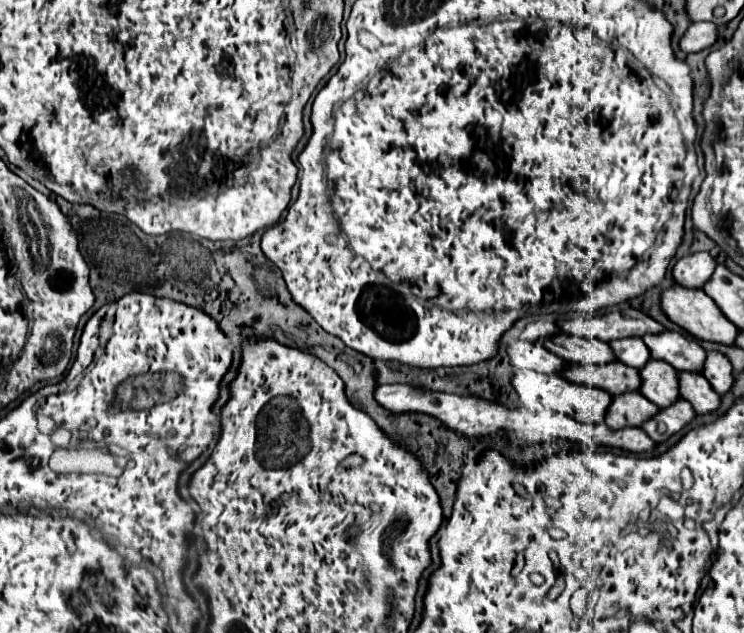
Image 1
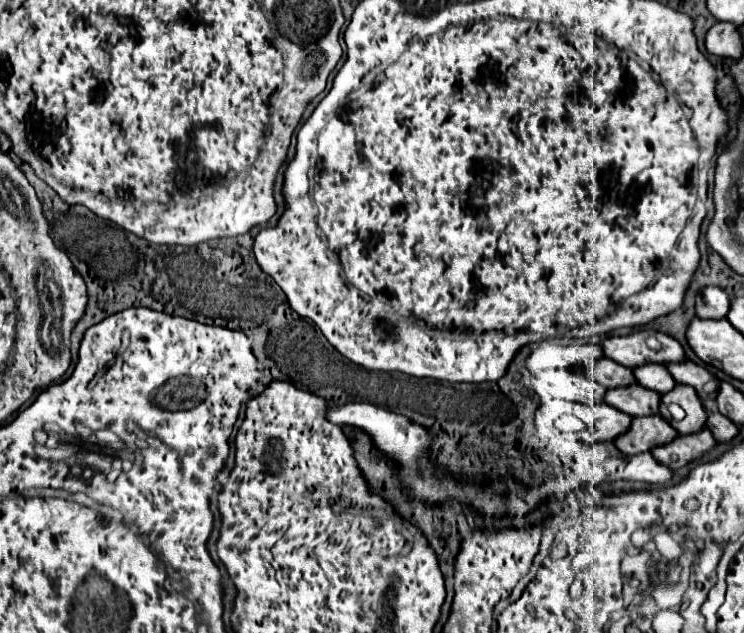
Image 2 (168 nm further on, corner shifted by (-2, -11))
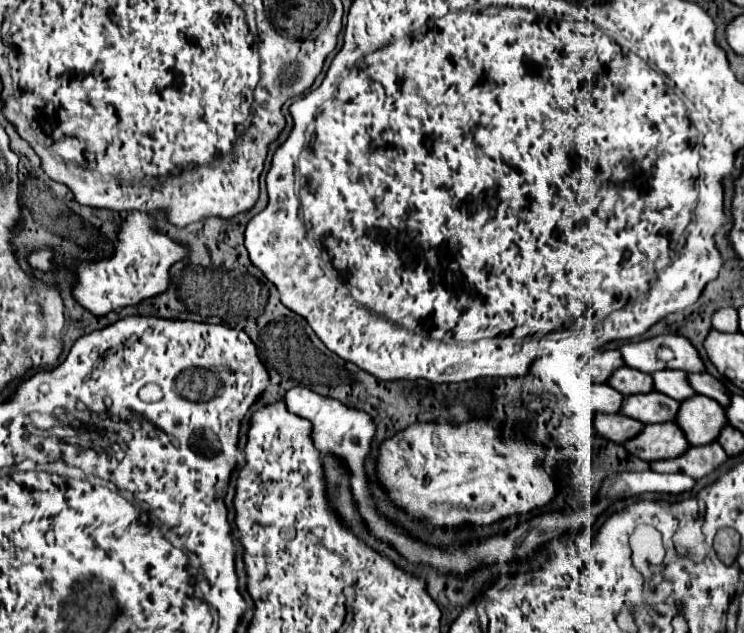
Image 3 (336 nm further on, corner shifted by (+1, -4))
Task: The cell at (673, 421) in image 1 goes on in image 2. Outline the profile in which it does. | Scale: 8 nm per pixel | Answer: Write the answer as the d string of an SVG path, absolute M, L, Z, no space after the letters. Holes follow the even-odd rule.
M702 428L692 434L678 434L668 444L660 444L660 446L652 448L652 456L656 456L656 460L668 464L668 468L676 470L676 468L688 464L690 460L698 458L702 452L706 452L714 444L716 444L716 440L714 440L712 432L708 428Z

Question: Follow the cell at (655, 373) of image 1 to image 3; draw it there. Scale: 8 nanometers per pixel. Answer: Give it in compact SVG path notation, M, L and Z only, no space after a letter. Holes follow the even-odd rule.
M695 395L681 403L677 413L677 425L683 429L691 445L709 445L717 441L721 429L727 425L725 409L709 397Z

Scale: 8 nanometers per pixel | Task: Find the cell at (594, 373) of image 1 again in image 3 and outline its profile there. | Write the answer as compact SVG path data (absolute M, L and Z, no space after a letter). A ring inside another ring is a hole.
M653 391L647 395L629 395L621 413L627 417L633 417L645 425L649 423L669 423L675 421L679 411L679 401L673 401L671 397Z

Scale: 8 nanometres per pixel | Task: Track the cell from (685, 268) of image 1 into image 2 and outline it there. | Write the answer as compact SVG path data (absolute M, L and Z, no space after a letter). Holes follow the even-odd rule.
M704 286L696 296L696 316L724 318L728 314L728 294L720 286Z

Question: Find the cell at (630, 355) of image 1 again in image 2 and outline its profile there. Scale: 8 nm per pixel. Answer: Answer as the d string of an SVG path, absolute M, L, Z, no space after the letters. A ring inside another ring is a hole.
M644 364L640 368L634 368L634 378L636 382L640 382L644 388L652 388L654 392L668 392L668 388L672 388L672 384L676 384L672 380L672 376L668 376L668 370L660 364Z

